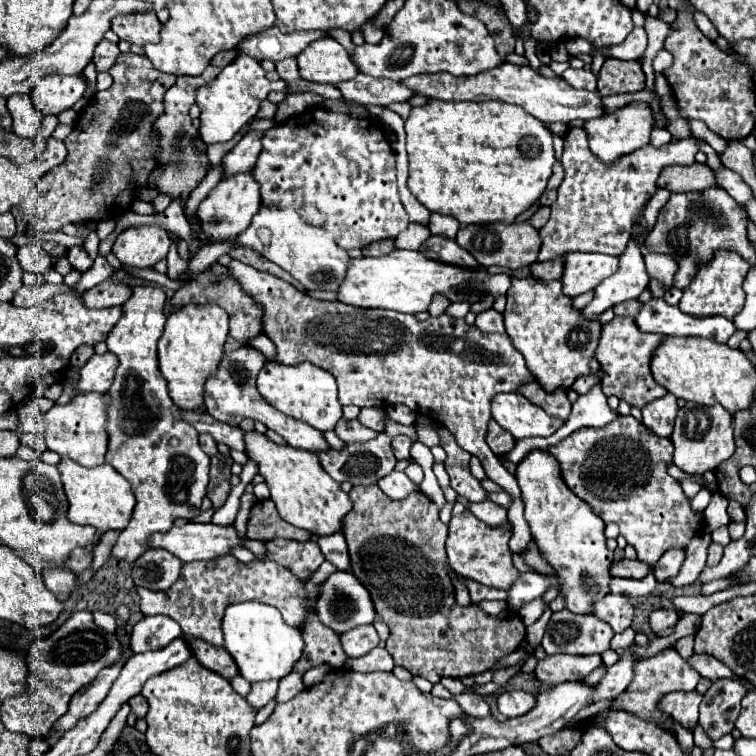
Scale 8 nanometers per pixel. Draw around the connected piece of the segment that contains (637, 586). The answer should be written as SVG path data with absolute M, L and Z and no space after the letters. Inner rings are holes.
M648 573L644 579L624 579L624 577L612 577L608 587L610 593L618 593L618 595L628 595L632 599L638 597L646 597L654 591L657 581L654 581L652 573Z

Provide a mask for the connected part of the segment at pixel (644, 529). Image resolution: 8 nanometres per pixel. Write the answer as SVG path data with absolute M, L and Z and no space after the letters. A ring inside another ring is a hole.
M620 415L616 421L600 429L582 427L574 431L570 437L566 437L562 443L550 447L548 451L558 459L566 485L582 501L586 501L604 523L616 523L620 527L620 535L624 535L626 541L636 549L640 561L654 565L664 551L674 547L686 549L690 539L700 529L704 529L702 513L696 513L690 507L690 499L682 491L680 483L668 475L668 467L672 463L672 453L674 453L672 441L666 437L658 437L632 415L626 417Z

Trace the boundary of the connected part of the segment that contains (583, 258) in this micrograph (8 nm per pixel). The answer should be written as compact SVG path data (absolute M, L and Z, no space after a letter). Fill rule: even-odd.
M568 253L564 261L566 273L562 275L562 285L568 297L596 289L602 279L618 269L618 257L604 253Z

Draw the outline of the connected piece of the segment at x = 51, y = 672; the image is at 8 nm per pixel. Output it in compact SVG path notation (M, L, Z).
M90 611L72 613L70 619L60 625L48 639L34 643L32 653L28 657L28 693L4 701L2 723L10 731L44 739L46 733L50 733L50 725L54 725L54 721L62 717L62 713L66 713L72 695L84 685L92 683L102 669L112 667L120 659L120 655L122 643L116 633L100 629L94 623Z

